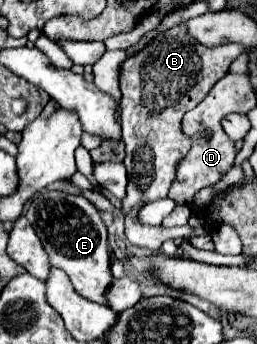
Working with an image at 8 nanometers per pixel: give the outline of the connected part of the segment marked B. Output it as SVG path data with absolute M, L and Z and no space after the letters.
M179 24L155 40L139 54L125 60L121 68L121 128L125 142L125 168L129 174L127 194L121 200L121 210L127 214L141 202L165 198L175 178L177 162L187 156L193 142L181 130L185 112L195 108L211 90L211 86L227 74L233 60L241 56L241 44L223 44L215 48L201 46L189 38L185 24Z

